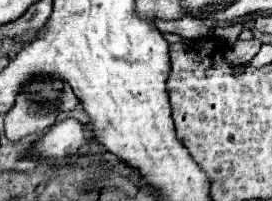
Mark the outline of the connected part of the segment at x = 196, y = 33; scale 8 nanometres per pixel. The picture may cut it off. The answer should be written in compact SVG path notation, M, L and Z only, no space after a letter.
M183 17L183 19L175 19L175 21L157 19L155 23L157 23L155 27L159 31L177 33L177 35L181 35L185 39L199 39L199 37L209 35L209 27L205 25L203 19L197 19L197 17Z

